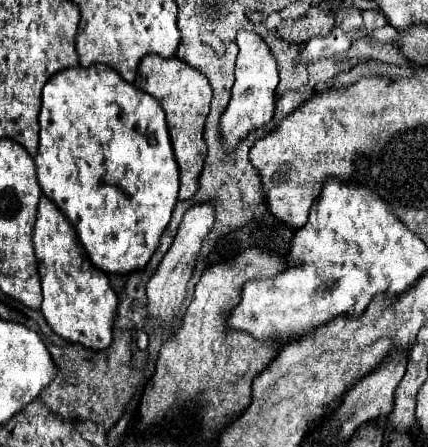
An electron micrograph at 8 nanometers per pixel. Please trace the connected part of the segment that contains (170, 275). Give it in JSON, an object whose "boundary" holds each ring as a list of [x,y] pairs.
{"boundary":[[[211,204],[193,206],[185,214],[185,218],[181,222],[181,228],[179,228],[179,232],[177,232],[177,236],[173,240],[171,250],[165,254],[165,258],[161,260],[157,272],[153,274],[153,278],[147,284],[147,298],[149,298],[149,314],[151,314],[151,318],[161,320],[161,322],[171,322],[173,318],[179,316],[179,308],[181,308],[181,304],[185,300],[185,288],[187,288],[189,276],[193,272],[195,258],[197,258],[199,248],[201,248],[201,240],[211,230],[213,216],[215,216],[215,212],[213,212]]]}

